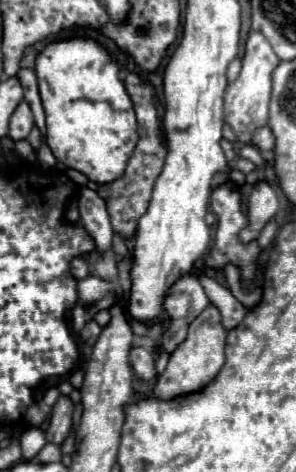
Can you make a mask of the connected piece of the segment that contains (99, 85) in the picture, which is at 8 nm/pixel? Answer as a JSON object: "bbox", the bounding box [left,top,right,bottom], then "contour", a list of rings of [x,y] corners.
{"bbox":[36,36,138,184],"contour":[[[84,36],[50,42],[36,56],[36,76],[44,100],[44,110],[46,110],[48,146],[52,148],[58,162],[86,174],[90,180],[98,184],[108,184],[120,178],[138,142],[138,124],[136,124],[134,104],[120,78],[120,68],[116,62],[112,62],[104,46]]]}

